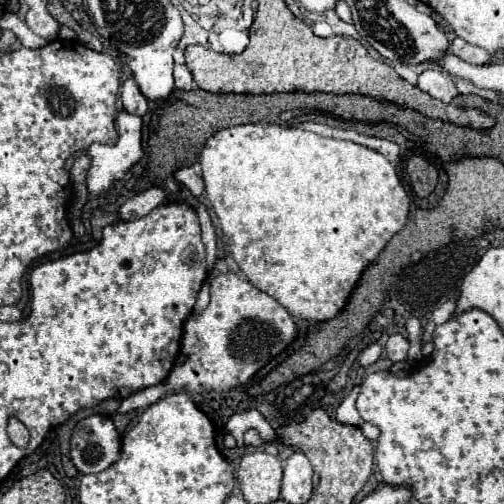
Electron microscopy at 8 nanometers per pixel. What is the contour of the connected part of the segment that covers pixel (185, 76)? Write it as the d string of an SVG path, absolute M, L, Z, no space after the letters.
M184 64L174 66L174 82L176 82L178 90L192 90L192 86L194 86L192 74L188 72L188 68Z

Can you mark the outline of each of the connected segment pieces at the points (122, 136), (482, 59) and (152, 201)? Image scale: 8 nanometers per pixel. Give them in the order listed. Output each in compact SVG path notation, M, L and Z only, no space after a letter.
M120 112L116 118L118 142L112 146L90 146L88 156L92 166L88 170L88 190L100 194L108 190L114 180L124 178L124 174L142 158L142 120Z
M454 38L454 42L452 42L452 52L454 52L458 58L462 58L462 60L466 60L466 62L470 62L470 64L490 64L490 62L492 62L492 56L490 56L484 48L472 46L472 44L464 42L462 38Z
M148 188L140 192L138 196L126 200L120 208L120 218L122 220L136 220L146 214L150 214L154 208L162 206L166 202L166 192L162 188Z

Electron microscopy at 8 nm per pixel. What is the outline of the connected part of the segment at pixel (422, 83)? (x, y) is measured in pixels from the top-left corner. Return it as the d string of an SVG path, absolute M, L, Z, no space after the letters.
M426 70L418 76L418 88L440 102L450 102L458 92L454 78L442 70Z

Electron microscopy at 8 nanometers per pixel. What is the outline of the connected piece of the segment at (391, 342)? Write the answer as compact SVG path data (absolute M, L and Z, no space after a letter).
M392 334L386 342L386 354L392 362L406 360L408 356L408 340L402 334Z

